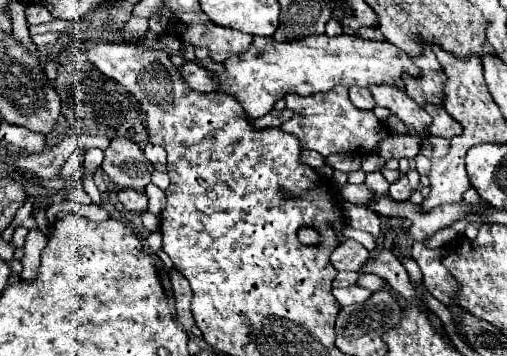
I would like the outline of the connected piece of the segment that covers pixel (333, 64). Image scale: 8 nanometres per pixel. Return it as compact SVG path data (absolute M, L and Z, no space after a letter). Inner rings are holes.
M340 34L340 36L310 36L292 42L276 42L272 38L254 36L254 42L242 56L230 56L224 62L226 74L220 76L222 92L236 96L242 104L246 116L256 120L272 110L274 102L294 92L300 96L310 96L316 92L328 92L332 86L370 86L370 84L390 84L402 86L402 72L418 76L418 68L410 58L390 42L364 40L360 36Z

